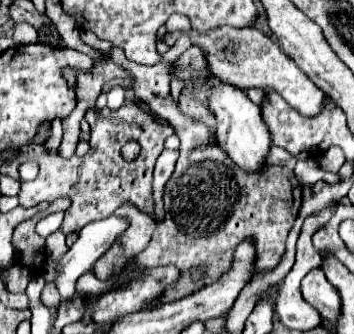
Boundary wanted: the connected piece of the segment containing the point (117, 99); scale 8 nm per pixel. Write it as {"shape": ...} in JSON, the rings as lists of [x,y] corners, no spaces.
{"shape":[[[113,86],[107,94],[107,106],[111,110],[117,110],[123,104],[123,100],[125,100],[125,88],[123,86]]]}

